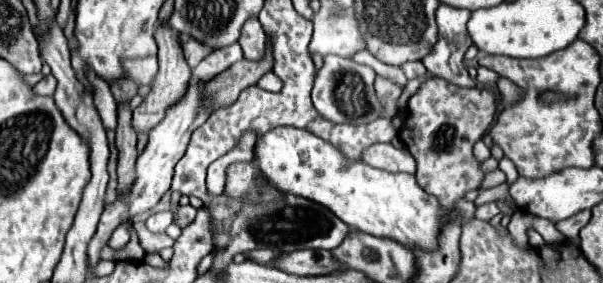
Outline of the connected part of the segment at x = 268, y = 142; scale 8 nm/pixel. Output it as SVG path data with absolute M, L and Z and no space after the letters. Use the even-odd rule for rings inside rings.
M287 126L287 128L275 128L275 130L267 132L265 136L259 138L259 142L255 146L255 158L259 162L259 170L263 172L263 176L269 182L273 182L279 190L291 192L295 196L309 198L309 200L329 208L347 226L351 226L351 228L355 228L359 232L367 232L371 236L395 240L395 242L403 244L405 248L433 252L439 246L441 228L451 220L463 222L463 212L461 210L443 208L433 194L427 194L417 184L415 176L411 176L411 174L393 174L393 172L387 172L387 170L379 170L379 168L373 168L373 166L365 164L363 160L349 162L337 148L333 148L329 142L313 136L307 130Z

